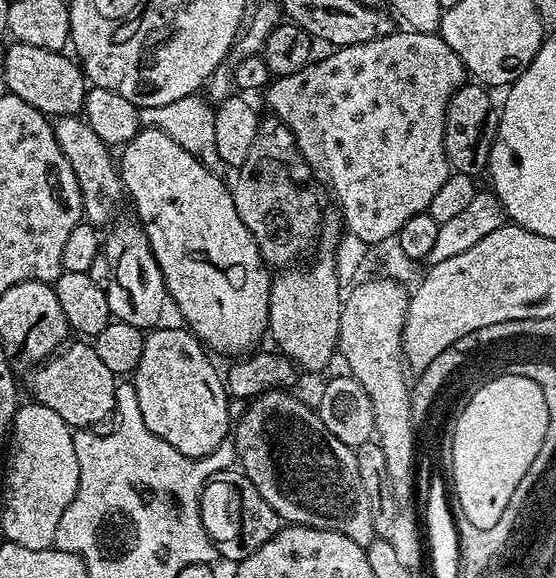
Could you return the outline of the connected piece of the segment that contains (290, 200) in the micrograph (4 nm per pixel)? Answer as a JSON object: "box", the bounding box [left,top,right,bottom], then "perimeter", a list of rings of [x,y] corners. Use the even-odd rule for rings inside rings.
{"box":[232,117,323,268],"perimeter":[[[264,117],[258,126],[257,135],[253,138],[252,149],[249,150],[245,162],[237,170],[237,180],[232,187],[234,205],[237,214],[258,244],[264,263],[271,268],[290,267],[301,254],[305,253],[318,237],[323,221],[316,204],[317,198],[313,189],[309,188],[313,173],[307,160],[301,155],[296,138],[284,123],[275,117]]]}

